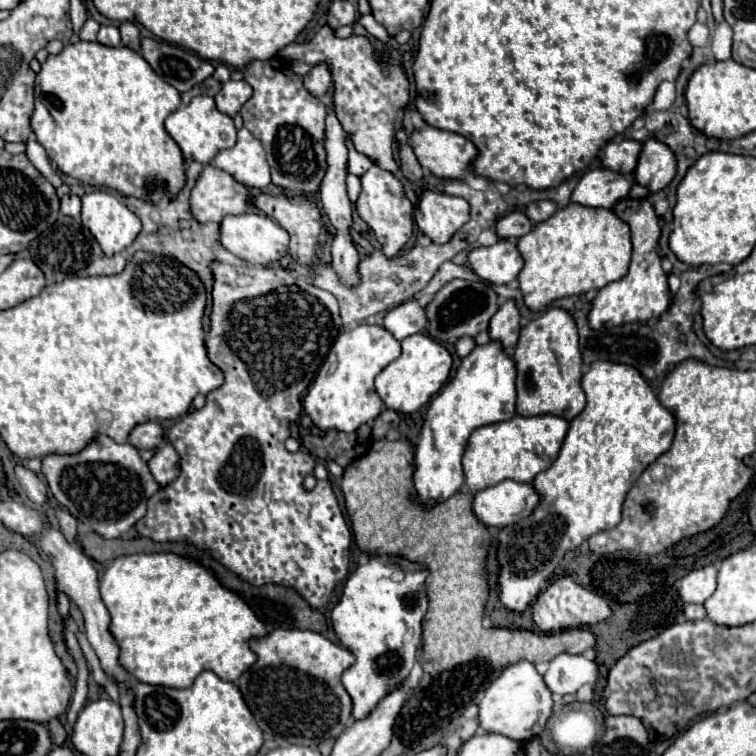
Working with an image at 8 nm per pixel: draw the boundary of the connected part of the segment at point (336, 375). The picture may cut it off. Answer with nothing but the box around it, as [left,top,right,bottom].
[303,325,401,433]

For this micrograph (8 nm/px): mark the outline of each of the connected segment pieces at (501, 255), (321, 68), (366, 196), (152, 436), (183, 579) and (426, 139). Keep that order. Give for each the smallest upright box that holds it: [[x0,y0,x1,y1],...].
[[467,239,523,285],[303,65,331,99],[355,165,413,257],[129,421,163,449],[99,553,267,689],[411,127,477,179]]

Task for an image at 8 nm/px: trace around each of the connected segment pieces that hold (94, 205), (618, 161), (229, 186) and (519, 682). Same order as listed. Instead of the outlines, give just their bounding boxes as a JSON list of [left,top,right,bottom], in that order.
[[81,189,141,255],[601,139,641,173],[191,165,251,223],[479,661,551,741]]

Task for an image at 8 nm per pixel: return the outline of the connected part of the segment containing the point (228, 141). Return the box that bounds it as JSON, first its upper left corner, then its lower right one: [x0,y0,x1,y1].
[165,95,237,163]

